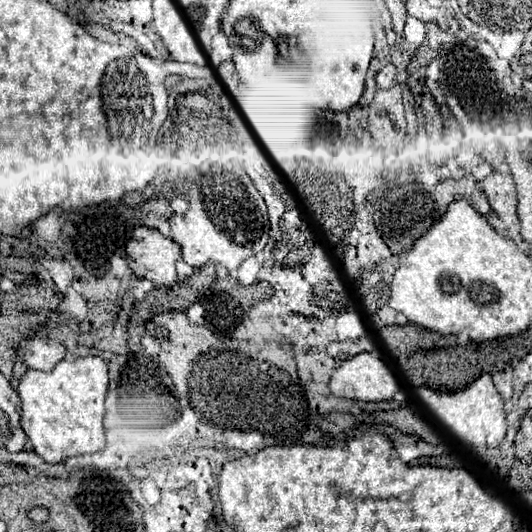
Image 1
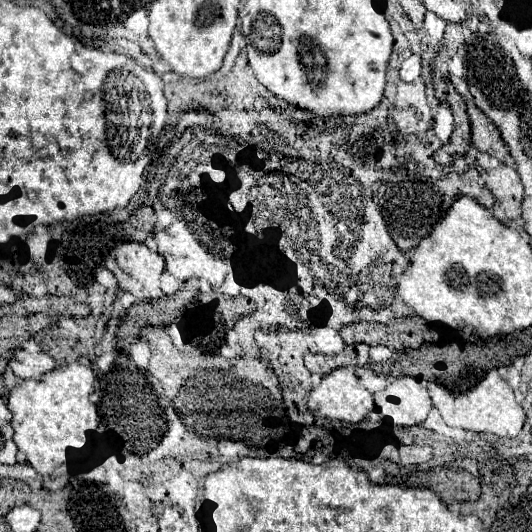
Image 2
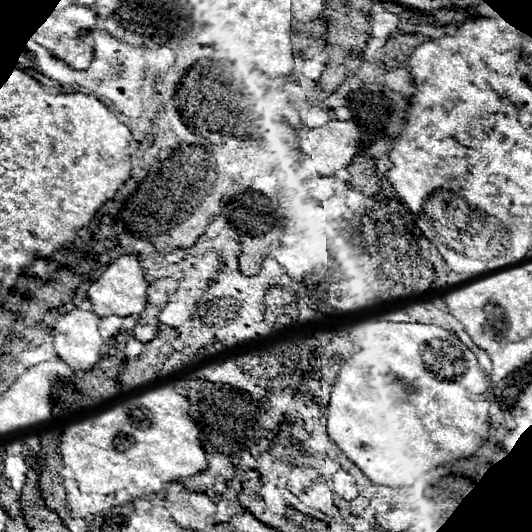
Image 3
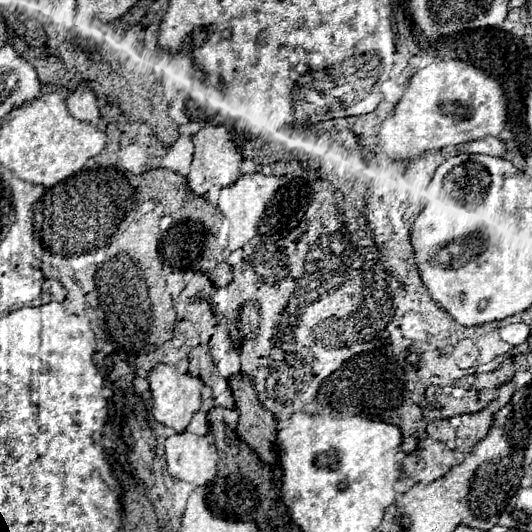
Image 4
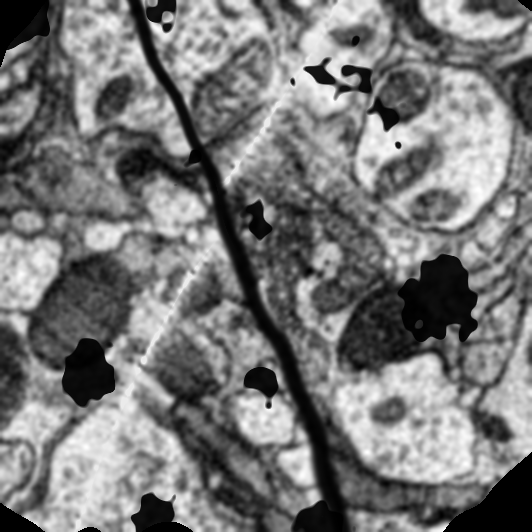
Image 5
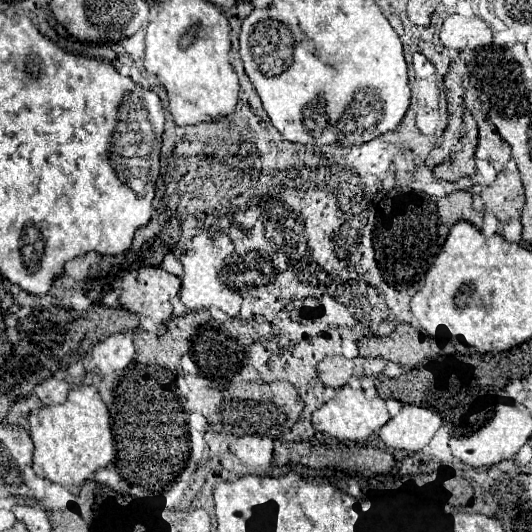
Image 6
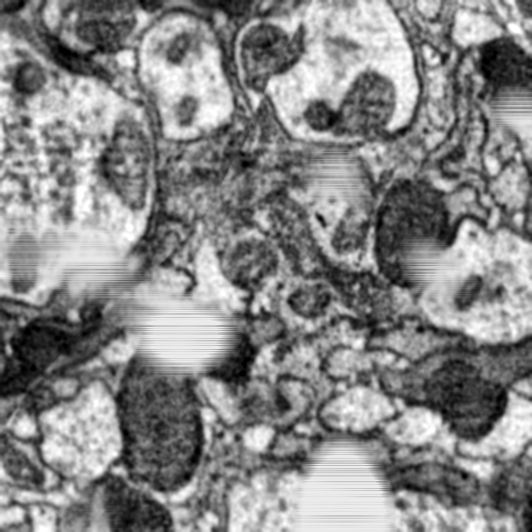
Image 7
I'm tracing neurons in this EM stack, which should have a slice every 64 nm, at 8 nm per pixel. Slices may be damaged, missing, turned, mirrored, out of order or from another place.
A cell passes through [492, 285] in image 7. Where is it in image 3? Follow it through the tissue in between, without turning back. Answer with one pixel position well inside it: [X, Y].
[134, 432]

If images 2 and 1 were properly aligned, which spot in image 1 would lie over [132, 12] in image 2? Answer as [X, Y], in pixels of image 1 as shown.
[136, 3]

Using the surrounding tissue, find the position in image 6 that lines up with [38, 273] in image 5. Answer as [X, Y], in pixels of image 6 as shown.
[88, 420]

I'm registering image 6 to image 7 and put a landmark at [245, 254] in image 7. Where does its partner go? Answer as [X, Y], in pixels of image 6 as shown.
[239, 263]

